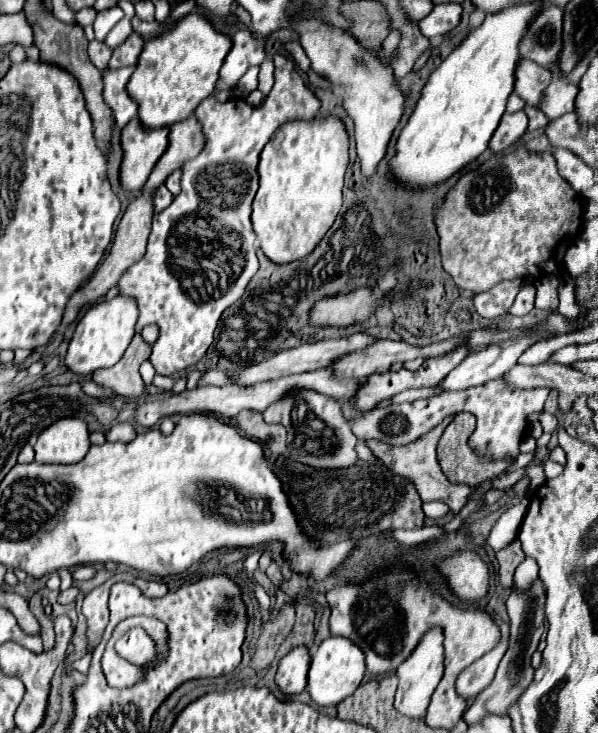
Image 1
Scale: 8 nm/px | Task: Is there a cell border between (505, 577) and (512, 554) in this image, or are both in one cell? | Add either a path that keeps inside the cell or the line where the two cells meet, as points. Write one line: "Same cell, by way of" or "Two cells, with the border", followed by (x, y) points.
Same cell, by way of (506, 566)

